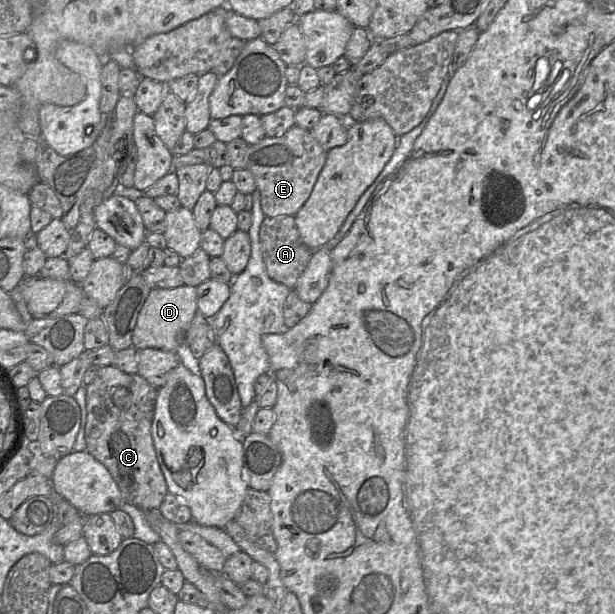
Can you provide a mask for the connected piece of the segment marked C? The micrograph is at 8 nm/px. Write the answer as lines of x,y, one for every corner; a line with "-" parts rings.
110,365
99,367
94,380
85,389
86,451
109,471
125,503
144,512
158,510
168,494
152,439
152,420
158,388
139,374
128,374

